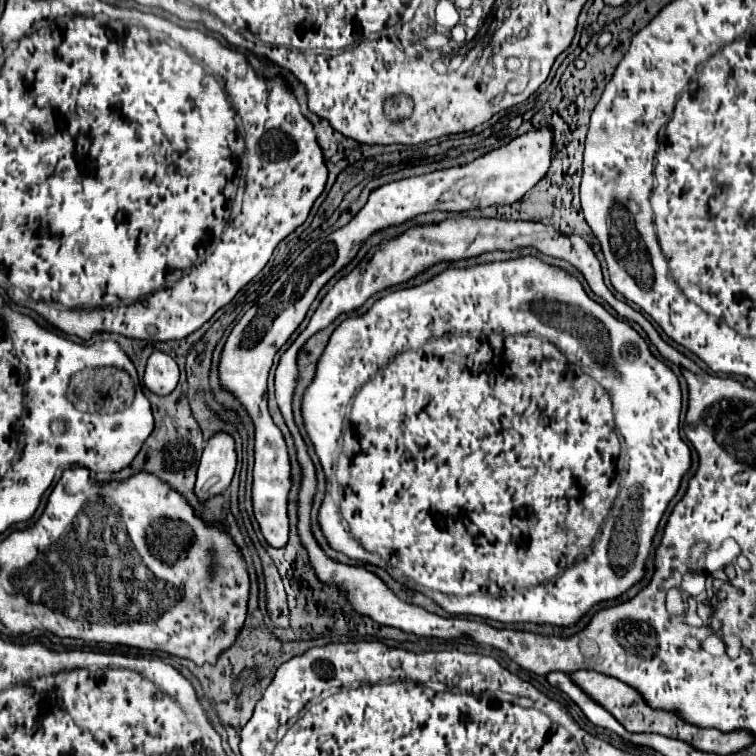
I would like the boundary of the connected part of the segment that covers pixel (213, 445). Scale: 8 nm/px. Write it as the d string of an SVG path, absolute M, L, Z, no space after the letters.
M218 431L208 439L204 447L204 453L198 465L196 495L202 501L206 501L212 495L228 489L234 469L236 469L234 437L226 431Z

